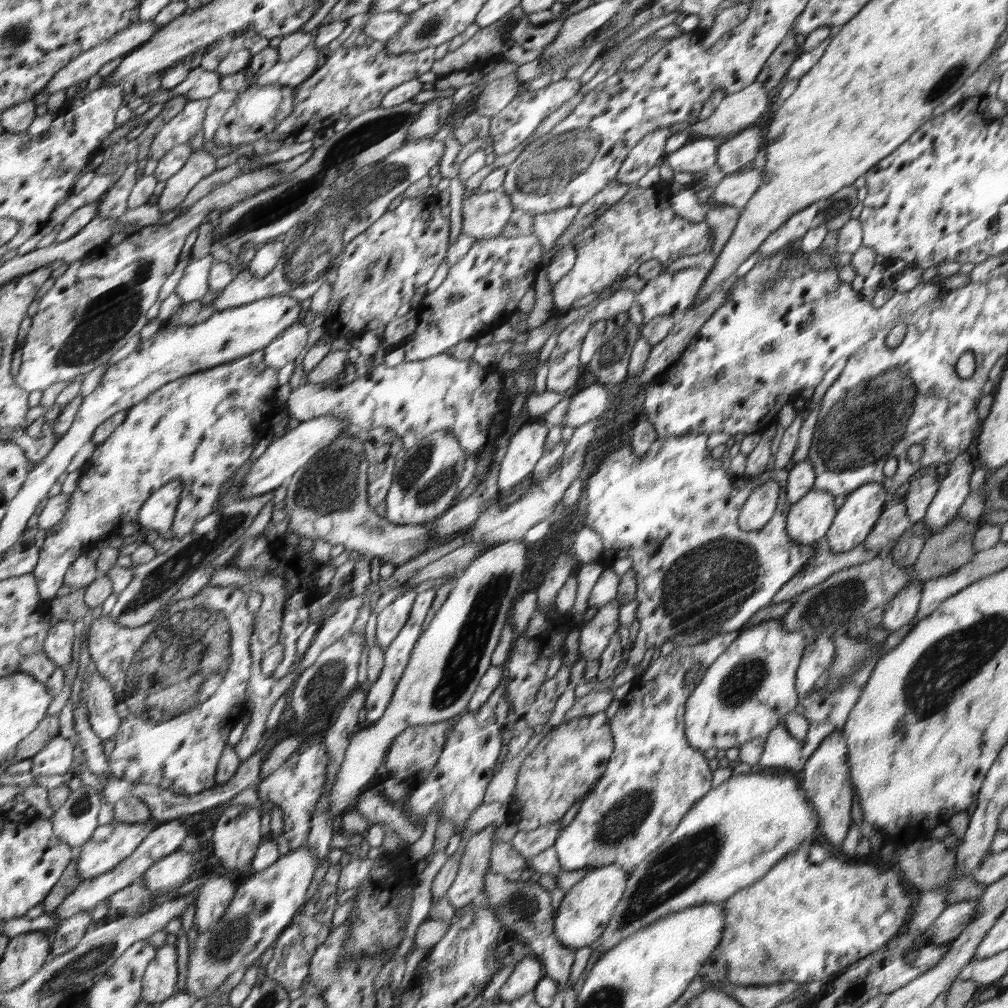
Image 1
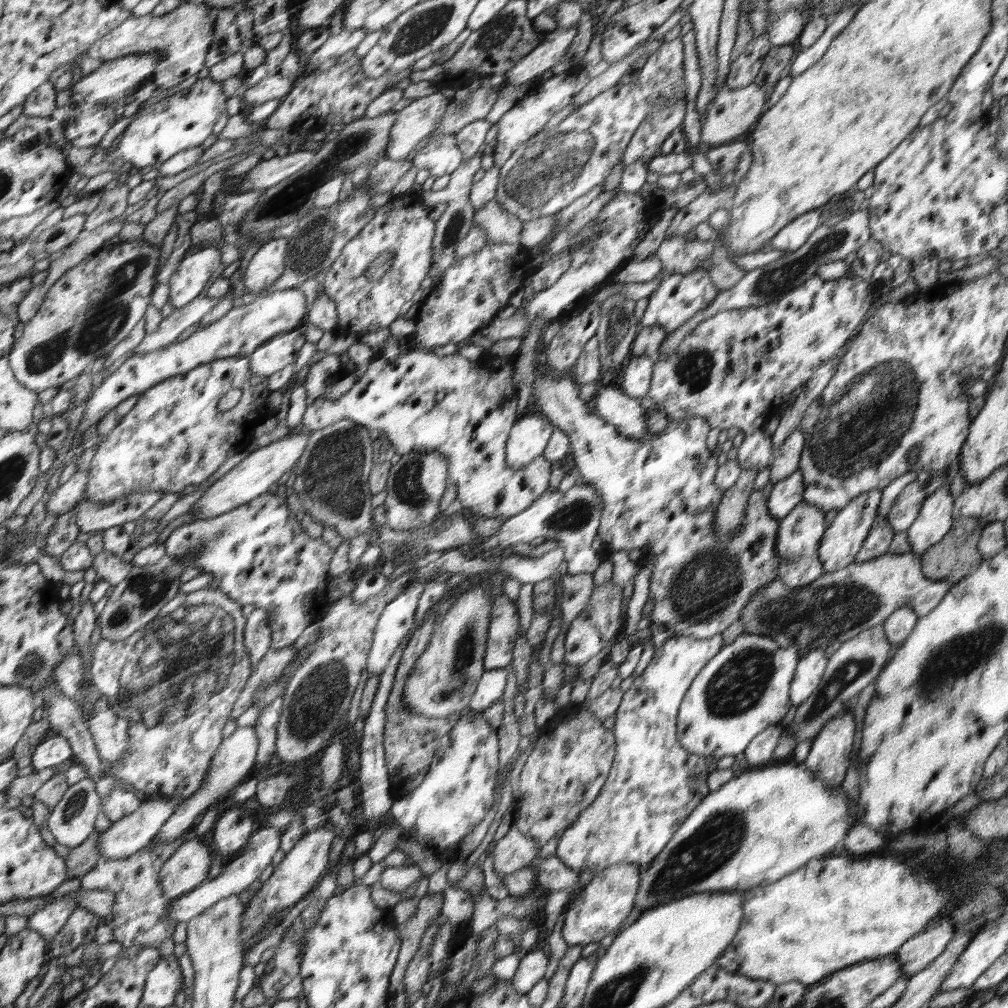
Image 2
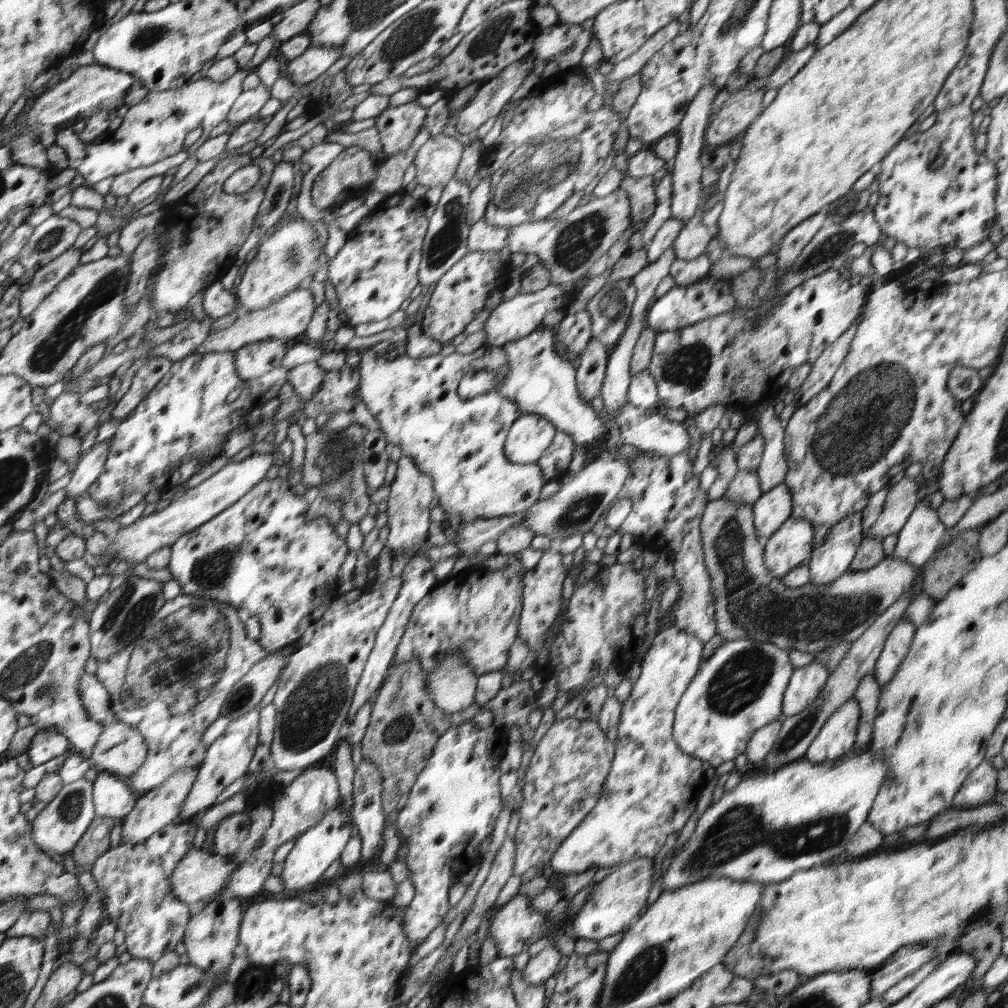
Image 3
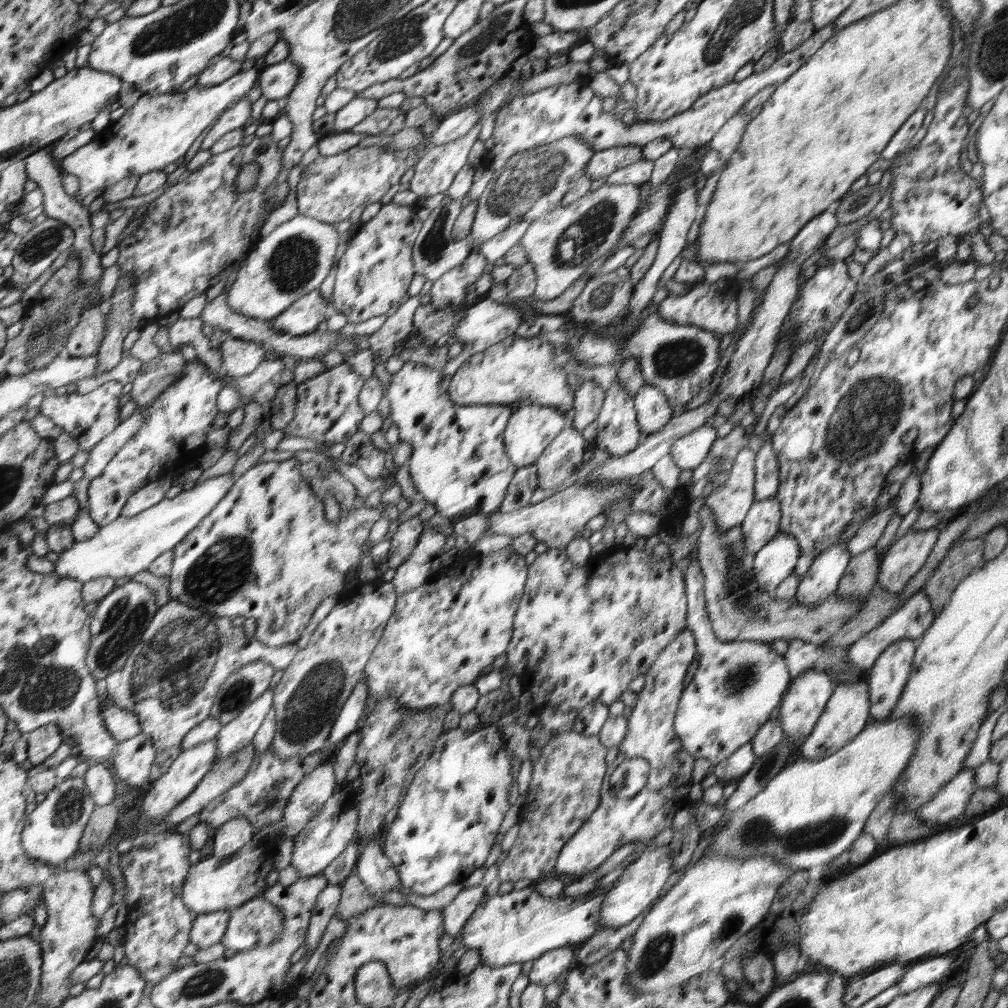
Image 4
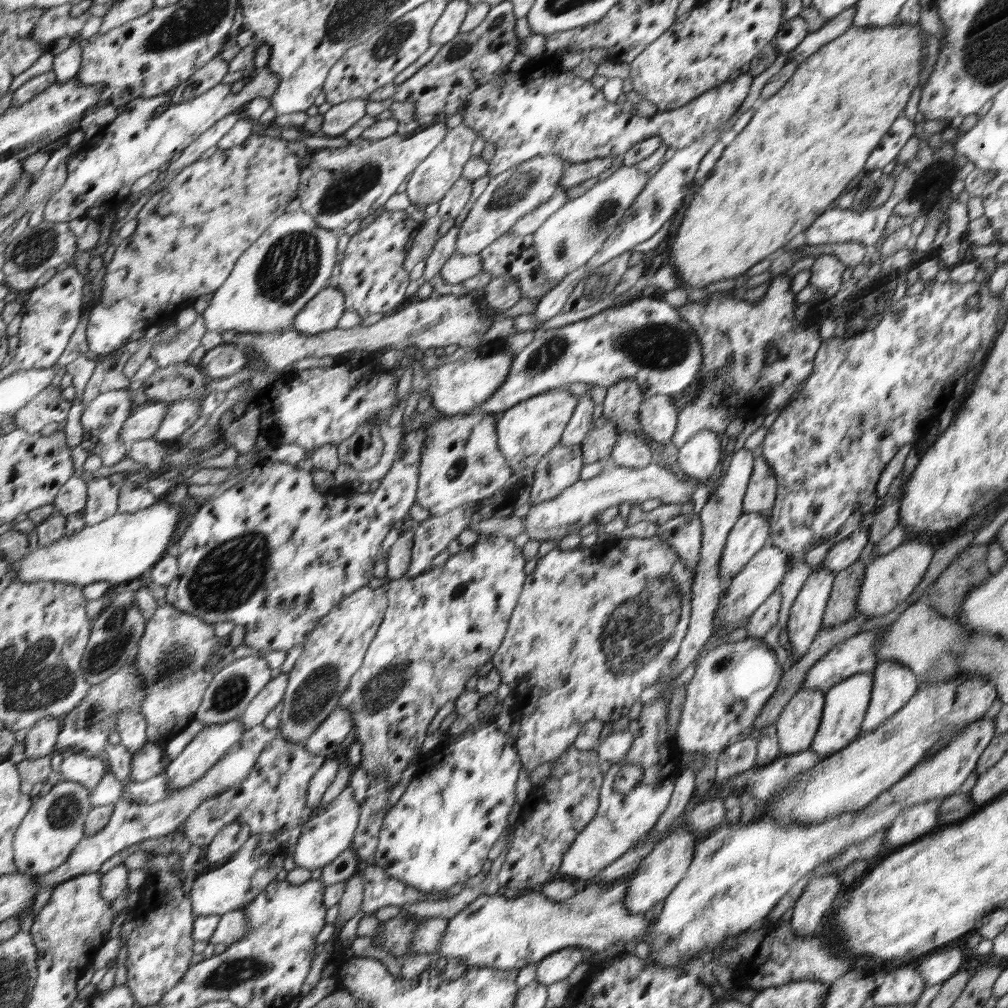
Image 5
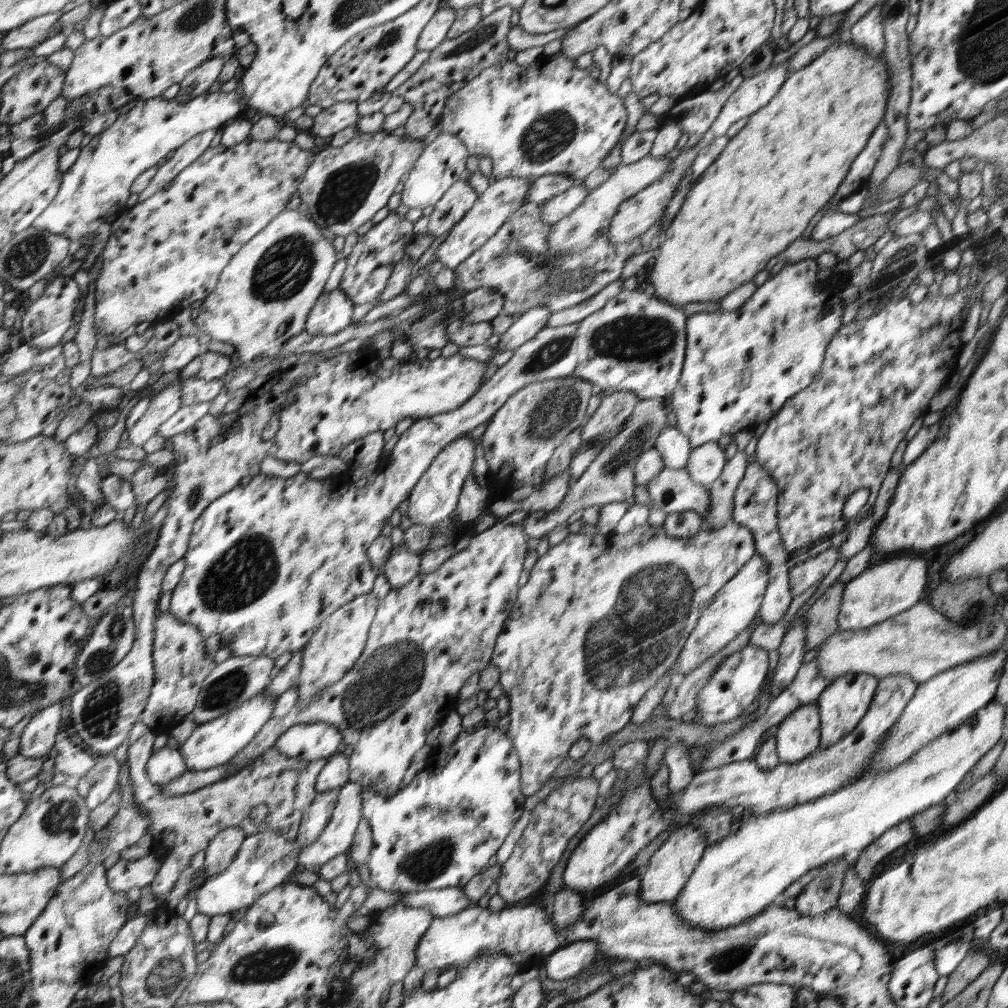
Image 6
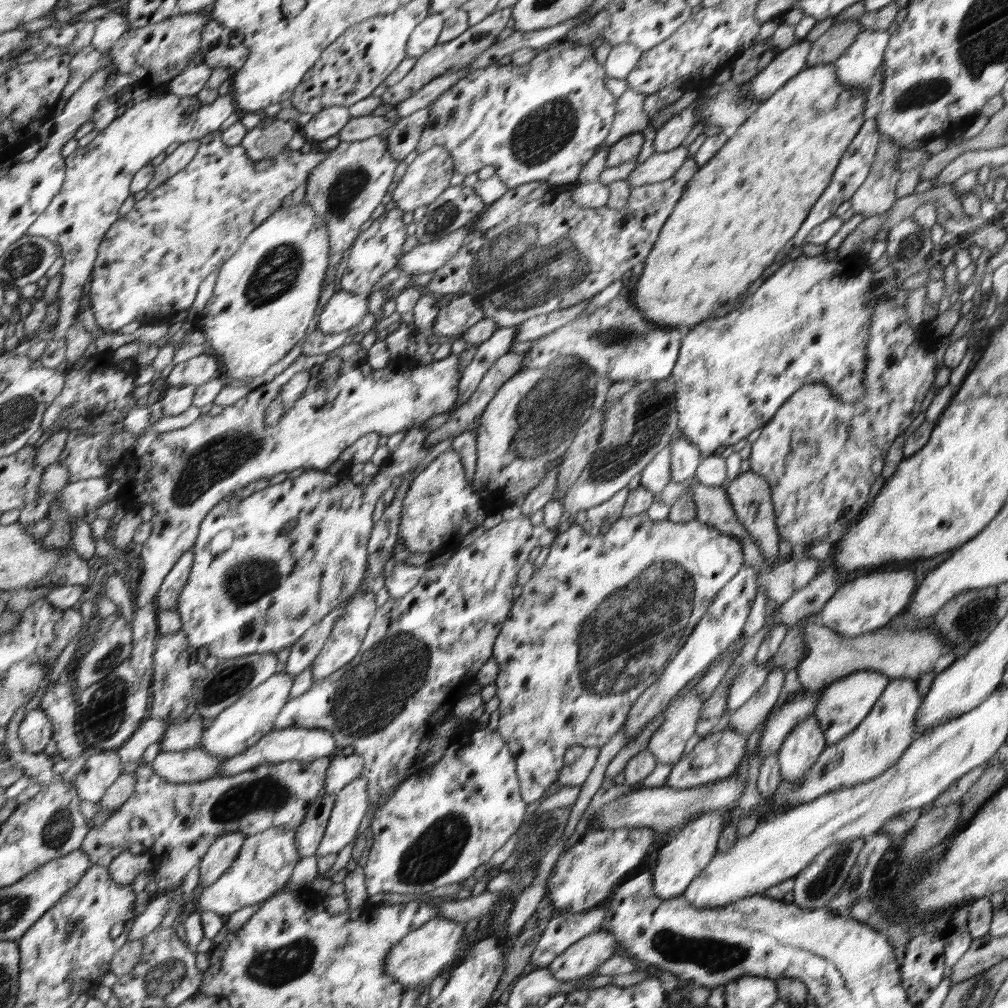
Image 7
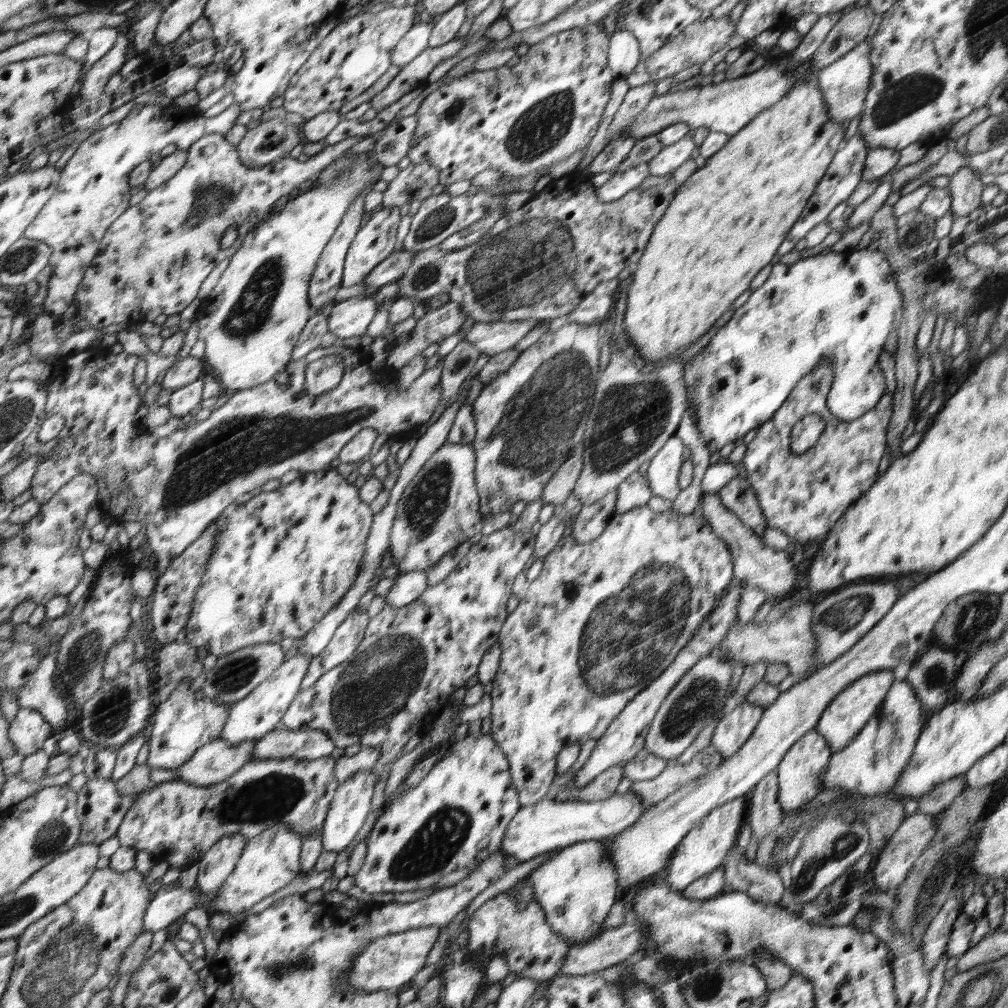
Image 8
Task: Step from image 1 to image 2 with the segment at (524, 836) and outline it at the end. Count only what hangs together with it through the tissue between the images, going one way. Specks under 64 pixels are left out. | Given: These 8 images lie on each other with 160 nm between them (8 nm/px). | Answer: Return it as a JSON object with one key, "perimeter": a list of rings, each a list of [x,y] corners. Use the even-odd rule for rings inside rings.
{"perimeter":[[[511,826],[495,845],[493,870],[500,878],[505,874],[512,874],[538,857],[540,848],[540,841]]]}

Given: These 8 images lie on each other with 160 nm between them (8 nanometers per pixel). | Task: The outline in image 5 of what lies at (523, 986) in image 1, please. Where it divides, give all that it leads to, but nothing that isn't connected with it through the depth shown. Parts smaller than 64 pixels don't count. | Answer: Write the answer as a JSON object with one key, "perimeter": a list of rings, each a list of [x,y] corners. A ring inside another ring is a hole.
{"perimeter":[[[578,947],[554,951],[538,963],[535,980],[547,986],[564,980],[578,964],[582,964],[582,958],[582,950],[578,950]]]}

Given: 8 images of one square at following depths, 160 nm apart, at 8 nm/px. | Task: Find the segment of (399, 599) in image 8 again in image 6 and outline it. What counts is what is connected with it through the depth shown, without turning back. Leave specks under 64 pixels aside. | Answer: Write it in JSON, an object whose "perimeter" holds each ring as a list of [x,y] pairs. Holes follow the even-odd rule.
{"perimeter":[[[403,541],[391,551],[389,559],[384,563],[384,576],[392,589],[402,588],[420,574],[420,559],[421,556],[410,552]]]}

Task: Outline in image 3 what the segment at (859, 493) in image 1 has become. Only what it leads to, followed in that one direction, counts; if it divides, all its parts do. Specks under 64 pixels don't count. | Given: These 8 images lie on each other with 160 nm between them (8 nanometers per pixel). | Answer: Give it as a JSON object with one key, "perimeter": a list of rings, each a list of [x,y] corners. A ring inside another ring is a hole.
{"perimeter":[[[861,510],[851,512],[840,523],[830,527],[824,544],[814,549],[809,560],[811,582],[834,582],[850,570],[863,534]]]}

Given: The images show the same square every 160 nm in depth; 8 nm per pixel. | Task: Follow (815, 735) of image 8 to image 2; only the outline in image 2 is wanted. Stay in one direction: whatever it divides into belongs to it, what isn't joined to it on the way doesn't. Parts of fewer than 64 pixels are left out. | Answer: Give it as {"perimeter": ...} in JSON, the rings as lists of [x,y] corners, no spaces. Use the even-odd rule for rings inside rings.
{"perimeter":[[[820,648],[805,652],[793,679],[791,700],[794,706],[805,703],[808,696],[813,695],[812,690],[820,686],[820,678],[824,678],[825,675],[826,662],[829,662],[828,658]]]}

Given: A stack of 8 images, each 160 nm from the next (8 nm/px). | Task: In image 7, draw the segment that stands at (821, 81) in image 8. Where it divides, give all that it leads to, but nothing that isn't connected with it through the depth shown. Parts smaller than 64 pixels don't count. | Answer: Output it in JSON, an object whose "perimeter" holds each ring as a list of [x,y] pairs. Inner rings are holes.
{"perimeter":[[[861,26],[852,46],[833,62],[837,81],[849,88],[863,85],[868,88],[869,80],[881,68],[890,37],[886,29],[871,30]]]}

